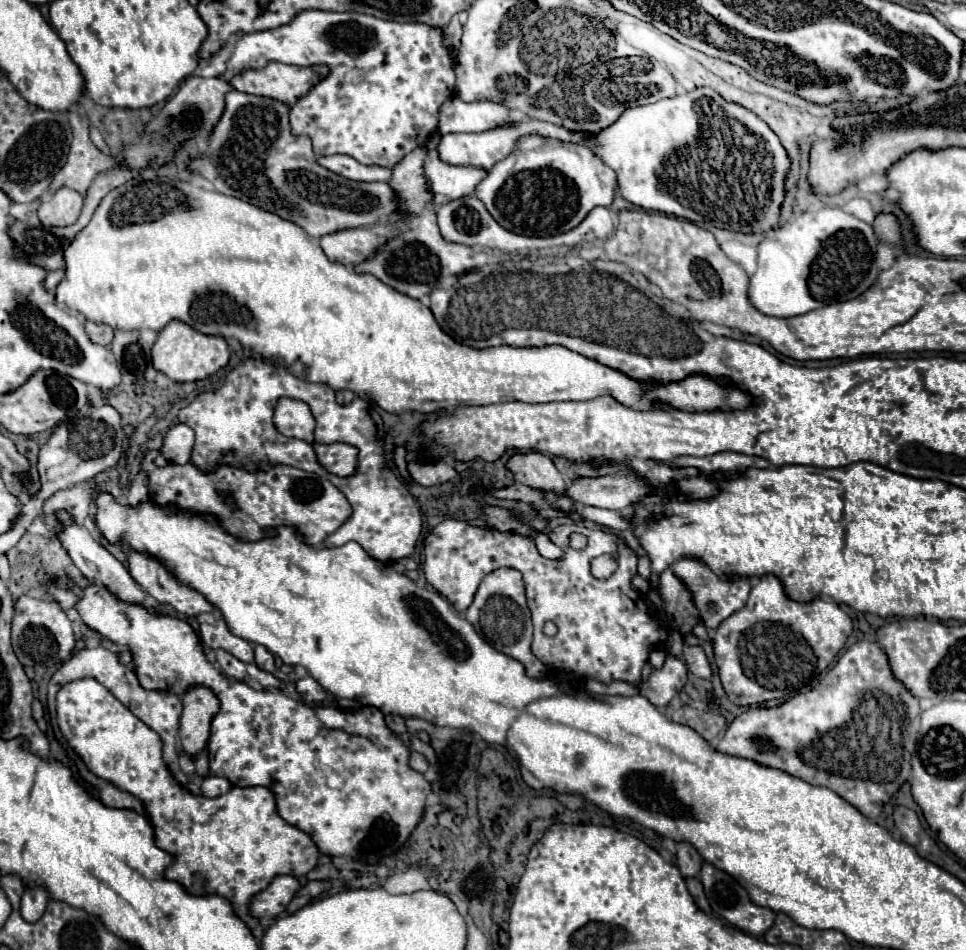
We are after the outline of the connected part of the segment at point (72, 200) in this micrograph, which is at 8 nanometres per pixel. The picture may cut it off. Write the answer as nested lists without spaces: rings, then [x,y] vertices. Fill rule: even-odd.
[[[59,188],[53,196],[41,202],[39,220],[45,226],[69,226],[79,218],[83,196],[71,188]]]

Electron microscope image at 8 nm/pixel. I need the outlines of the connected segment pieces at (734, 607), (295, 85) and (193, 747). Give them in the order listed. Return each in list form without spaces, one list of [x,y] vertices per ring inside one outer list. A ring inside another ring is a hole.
[[[691,556],[679,558],[671,568],[673,568],[673,572],[677,572],[677,576],[681,576],[683,580],[689,580],[689,588],[693,588],[693,600],[695,600],[697,608],[701,608],[701,620],[709,630],[717,628],[721,624],[721,620],[725,620],[727,616],[731,616],[733,612],[737,612],[745,606],[745,600],[751,590],[749,578],[731,576],[727,580],[721,580],[703,560],[691,558]]]
[[[269,62],[265,68],[239,72],[231,78],[231,86],[239,92],[295,104],[297,98],[305,96],[325,74],[329,74],[327,66],[287,66]]]
[[[191,688],[183,694],[183,714],[177,731],[178,744],[187,754],[195,756],[207,748],[209,726],[217,714],[219,700],[207,688]]]

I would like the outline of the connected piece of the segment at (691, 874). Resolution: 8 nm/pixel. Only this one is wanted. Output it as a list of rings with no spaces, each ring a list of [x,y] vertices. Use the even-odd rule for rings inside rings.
[[[687,842],[677,844],[677,868],[683,878],[697,878],[701,872],[701,864],[703,860],[691,844]]]

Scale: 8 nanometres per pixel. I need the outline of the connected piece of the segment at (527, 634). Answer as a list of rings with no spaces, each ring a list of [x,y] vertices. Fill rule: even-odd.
[[[499,568],[491,572],[489,576],[483,578],[473,604],[467,608],[465,618],[475,626],[477,634],[487,640],[491,646],[495,646],[499,652],[519,660],[527,676],[533,678],[545,678],[547,676],[547,666],[533,656],[531,652],[531,640],[533,640],[533,624],[531,624],[531,614],[527,608],[525,600],[525,588],[521,582],[521,574],[511,568]]]

